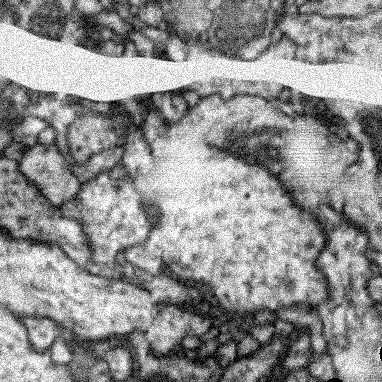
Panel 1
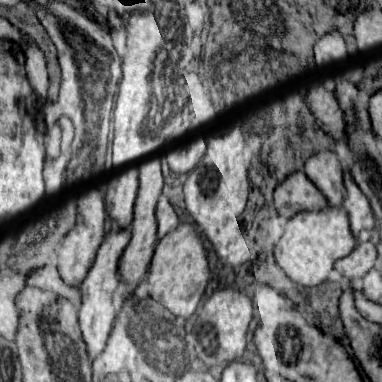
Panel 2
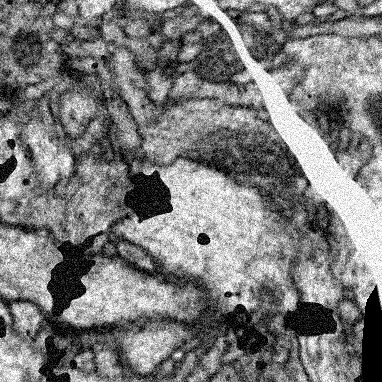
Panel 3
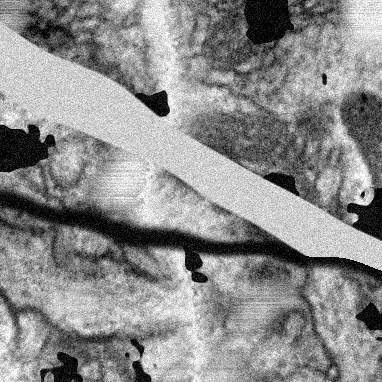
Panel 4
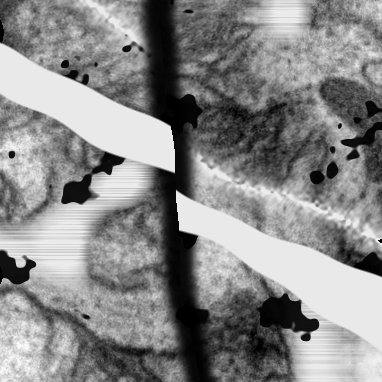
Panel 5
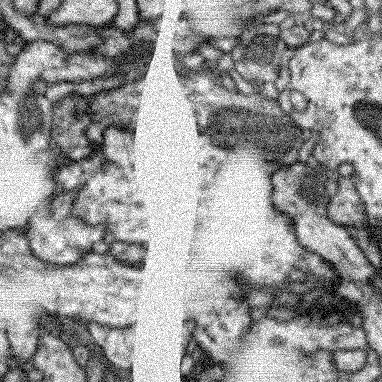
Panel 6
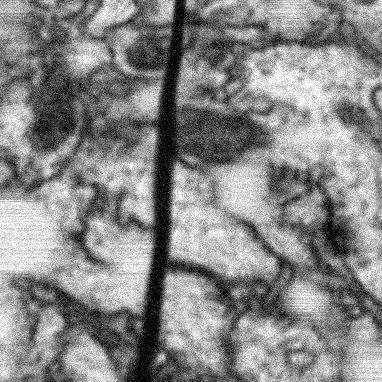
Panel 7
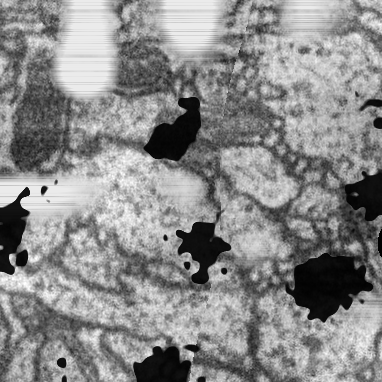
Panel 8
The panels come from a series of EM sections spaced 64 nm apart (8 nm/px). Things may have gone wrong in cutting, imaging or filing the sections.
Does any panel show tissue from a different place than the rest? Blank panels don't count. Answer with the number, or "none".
2

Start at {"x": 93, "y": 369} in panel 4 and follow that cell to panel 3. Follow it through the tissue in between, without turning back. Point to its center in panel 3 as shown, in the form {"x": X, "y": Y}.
{"x": 85, "y": 360}

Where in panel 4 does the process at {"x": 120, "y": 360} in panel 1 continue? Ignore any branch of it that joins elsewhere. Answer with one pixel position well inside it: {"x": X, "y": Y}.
{"x": 113, "y": 380}

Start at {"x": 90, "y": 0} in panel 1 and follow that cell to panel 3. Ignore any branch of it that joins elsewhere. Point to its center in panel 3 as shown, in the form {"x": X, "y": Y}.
{"x": 61, "y": 20}

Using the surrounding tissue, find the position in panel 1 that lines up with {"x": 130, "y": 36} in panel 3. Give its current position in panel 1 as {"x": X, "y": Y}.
{"x": 149, "y": 25}

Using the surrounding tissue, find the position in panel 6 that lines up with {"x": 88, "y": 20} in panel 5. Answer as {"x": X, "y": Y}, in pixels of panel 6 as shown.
{"x": 6, "y": 33}

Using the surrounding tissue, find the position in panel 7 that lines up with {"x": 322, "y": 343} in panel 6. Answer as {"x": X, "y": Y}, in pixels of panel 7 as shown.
{"x": 280, "y": 343}

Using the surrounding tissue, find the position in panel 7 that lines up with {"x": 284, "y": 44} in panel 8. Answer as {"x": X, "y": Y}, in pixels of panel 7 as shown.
{"x": 267, "y": 59}

